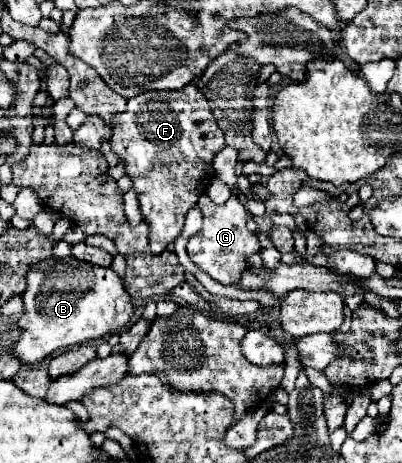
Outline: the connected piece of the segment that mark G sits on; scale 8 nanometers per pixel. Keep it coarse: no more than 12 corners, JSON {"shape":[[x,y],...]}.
{"shape":[[234,194],[198,198],[204,226],[188,256],[220,284],[236,284],[262,252]]}

